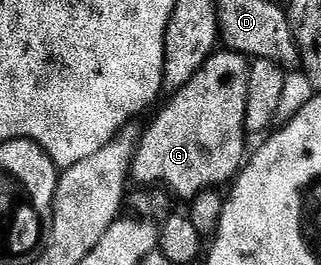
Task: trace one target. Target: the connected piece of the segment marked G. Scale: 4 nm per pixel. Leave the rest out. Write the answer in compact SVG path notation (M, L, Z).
M212 53L185 87L170 94L167 106L152 119L151 126L142 130L131 161L130 180L139 187L162 187L175 199L199 197L218 185L234 182L248 152L245 107L250 70L251 61L239 53Z

